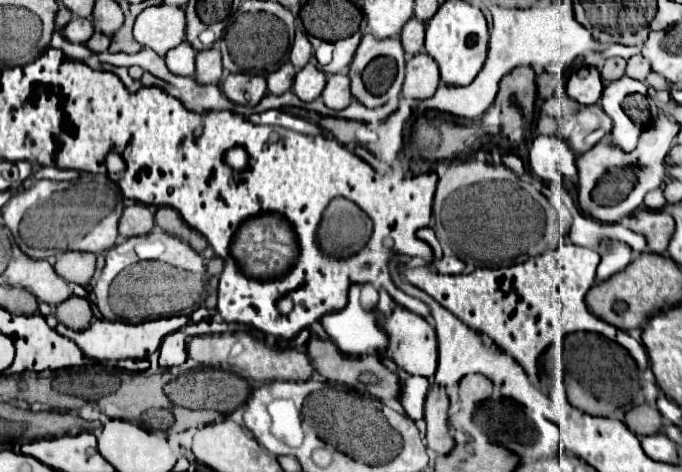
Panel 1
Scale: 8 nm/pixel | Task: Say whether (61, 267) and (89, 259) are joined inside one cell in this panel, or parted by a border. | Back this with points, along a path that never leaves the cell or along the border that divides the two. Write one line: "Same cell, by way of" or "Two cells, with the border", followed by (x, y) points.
Same cell, by way of (75, 266)

